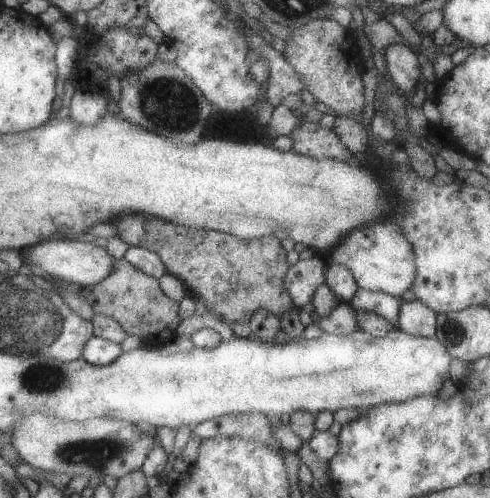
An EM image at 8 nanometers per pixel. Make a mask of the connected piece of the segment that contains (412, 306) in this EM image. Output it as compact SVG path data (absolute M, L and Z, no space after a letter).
M417 299L402 301L397 325L404 333L413 336L437 337L437 315Z

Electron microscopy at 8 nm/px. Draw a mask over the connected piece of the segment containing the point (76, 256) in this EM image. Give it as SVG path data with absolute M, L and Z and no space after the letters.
M53 239L30 246L20 253L24 265L40 266L46 272L45 277L51 281L65 280L81 287L102 282L102 279L112 274L114 262L116 262L114 255L111 255L107 248L75 239Z

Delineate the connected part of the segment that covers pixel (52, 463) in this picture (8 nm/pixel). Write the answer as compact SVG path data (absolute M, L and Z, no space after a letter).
M30 414L24 420L20 420L18 424L14 424L14 430L9 436L12 446L16 452L22 456L22 460L40 468L40 470L69 474L73 478L76 476L88 476L92 478L96 476L96 472L102 477L111 476L114 479L120 479L134 472L140 470L152 446L159 442L158 428L155 428L154 435L148 435L136 424L130 424L122 419L114 419L110 417L96 417L87 421L71 421L56 418L56 416L48 416L48 414Z

